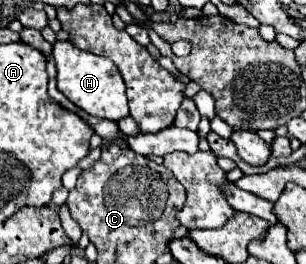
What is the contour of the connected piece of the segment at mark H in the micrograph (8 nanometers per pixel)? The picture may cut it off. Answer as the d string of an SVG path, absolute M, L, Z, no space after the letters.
M57 41L53 45L53 59L57 65L57 89L77 107L89 115L97 115L109 121L121 121L129 115L125 83L113 61L89 51L81 51L69 41Z

